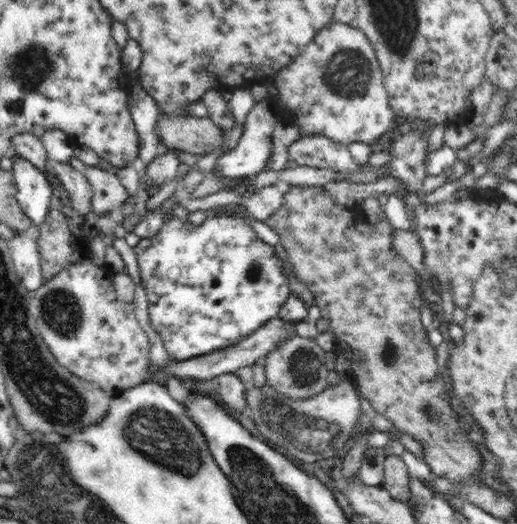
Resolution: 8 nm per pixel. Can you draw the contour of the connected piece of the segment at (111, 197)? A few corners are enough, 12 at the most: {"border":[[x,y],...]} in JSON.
{"border":[[68,165],[91,184],[92,223],[103,213],[122,216],[128,193],[114,173],[85,165]]}

